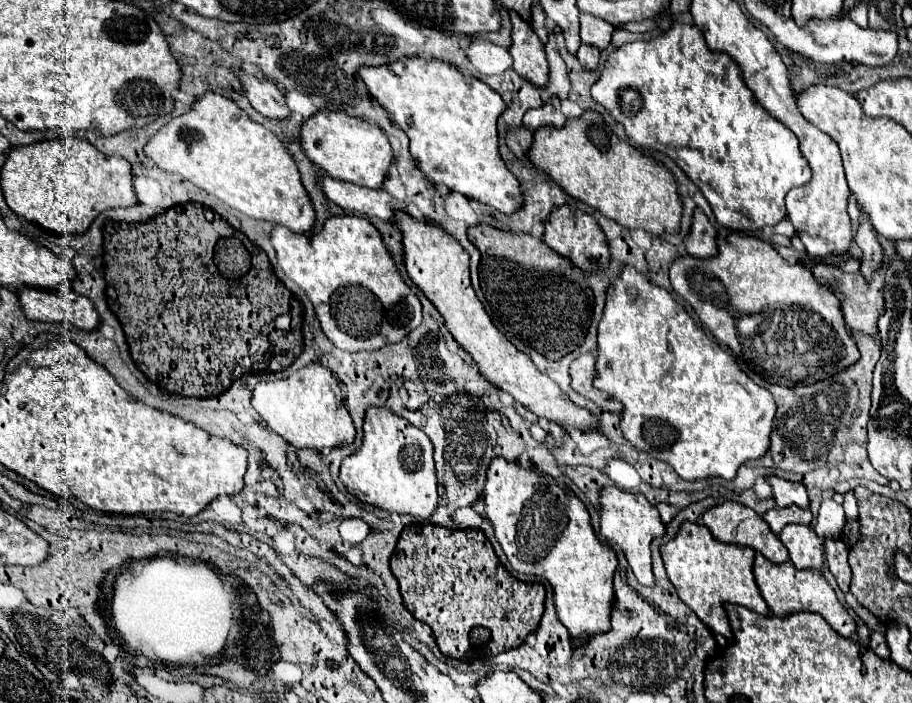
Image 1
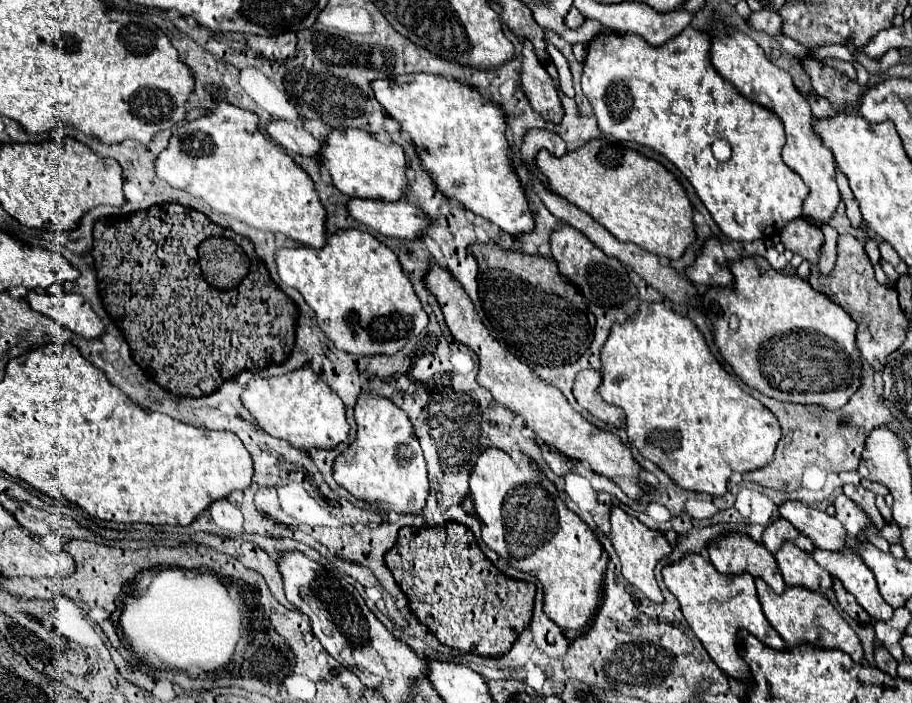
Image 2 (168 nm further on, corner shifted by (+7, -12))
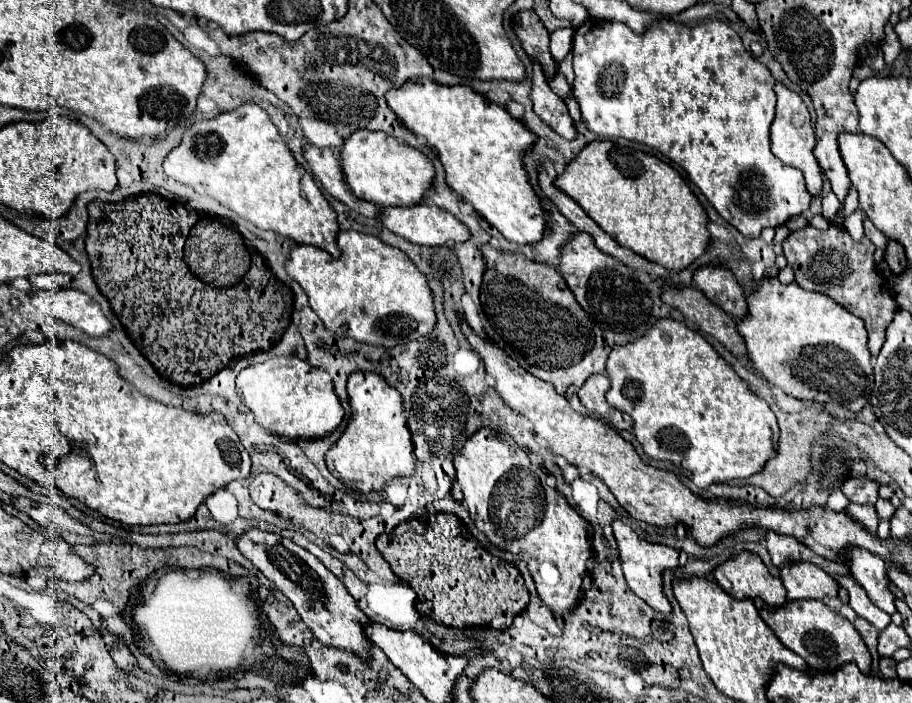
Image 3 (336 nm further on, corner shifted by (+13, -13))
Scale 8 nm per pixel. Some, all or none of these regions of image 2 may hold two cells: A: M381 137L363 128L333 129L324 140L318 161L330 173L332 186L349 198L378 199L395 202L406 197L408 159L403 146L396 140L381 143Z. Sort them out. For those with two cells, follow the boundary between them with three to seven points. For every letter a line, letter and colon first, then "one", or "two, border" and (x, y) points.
A: one

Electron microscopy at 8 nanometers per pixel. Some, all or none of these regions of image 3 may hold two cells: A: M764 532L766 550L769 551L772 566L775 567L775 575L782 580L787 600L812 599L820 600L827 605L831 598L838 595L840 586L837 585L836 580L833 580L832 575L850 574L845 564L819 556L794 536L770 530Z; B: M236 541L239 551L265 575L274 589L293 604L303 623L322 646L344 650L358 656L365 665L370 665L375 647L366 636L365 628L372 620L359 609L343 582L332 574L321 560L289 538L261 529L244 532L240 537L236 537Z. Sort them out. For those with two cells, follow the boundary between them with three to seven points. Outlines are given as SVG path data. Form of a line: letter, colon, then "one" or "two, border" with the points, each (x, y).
A: two, border (775, 568), (787, 559), (801, 560), (808, 561), (831, 575)
B: one

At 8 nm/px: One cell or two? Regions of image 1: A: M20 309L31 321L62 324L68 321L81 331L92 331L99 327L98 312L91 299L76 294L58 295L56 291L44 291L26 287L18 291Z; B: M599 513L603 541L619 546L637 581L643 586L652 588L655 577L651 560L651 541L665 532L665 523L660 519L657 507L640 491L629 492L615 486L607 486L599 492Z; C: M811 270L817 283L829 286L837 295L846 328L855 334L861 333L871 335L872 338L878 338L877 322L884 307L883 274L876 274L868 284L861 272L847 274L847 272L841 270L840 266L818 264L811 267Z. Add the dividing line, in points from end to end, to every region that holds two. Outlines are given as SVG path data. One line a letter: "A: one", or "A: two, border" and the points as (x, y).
A: one
B: one
C: one

